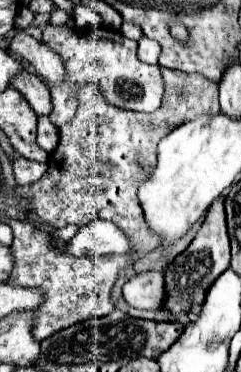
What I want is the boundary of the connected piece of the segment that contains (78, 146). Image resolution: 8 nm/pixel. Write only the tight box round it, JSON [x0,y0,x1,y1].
[23,67,219,253]

